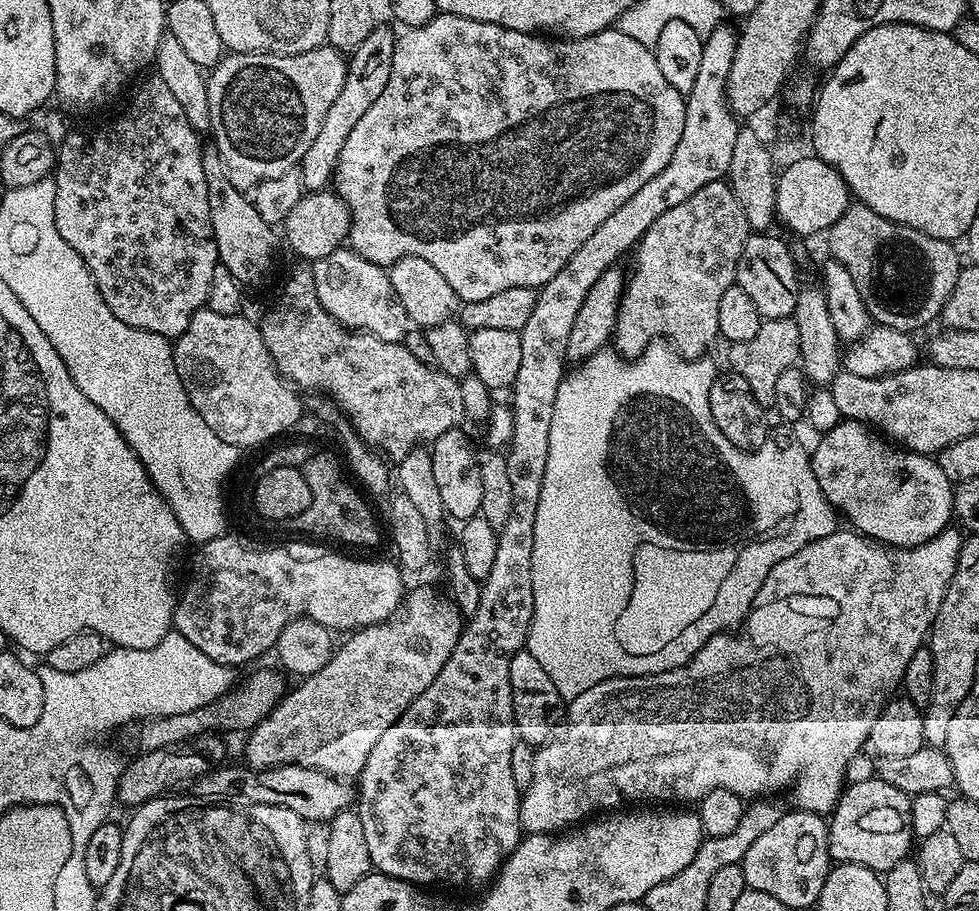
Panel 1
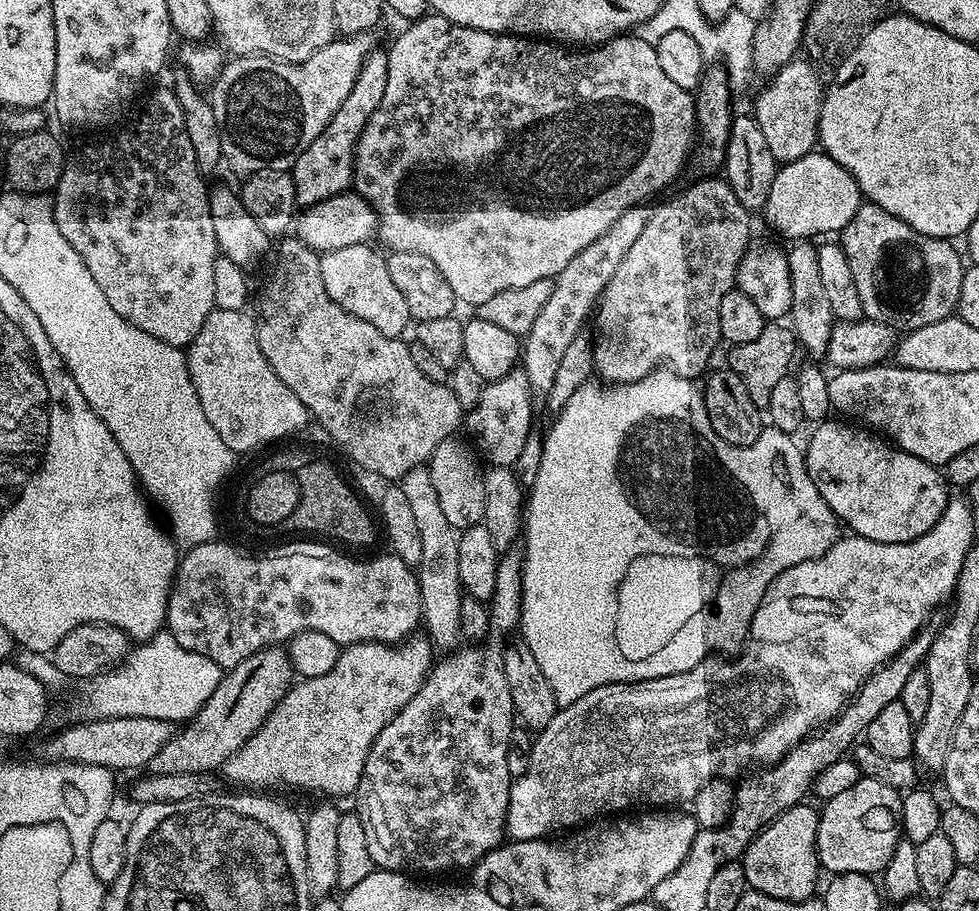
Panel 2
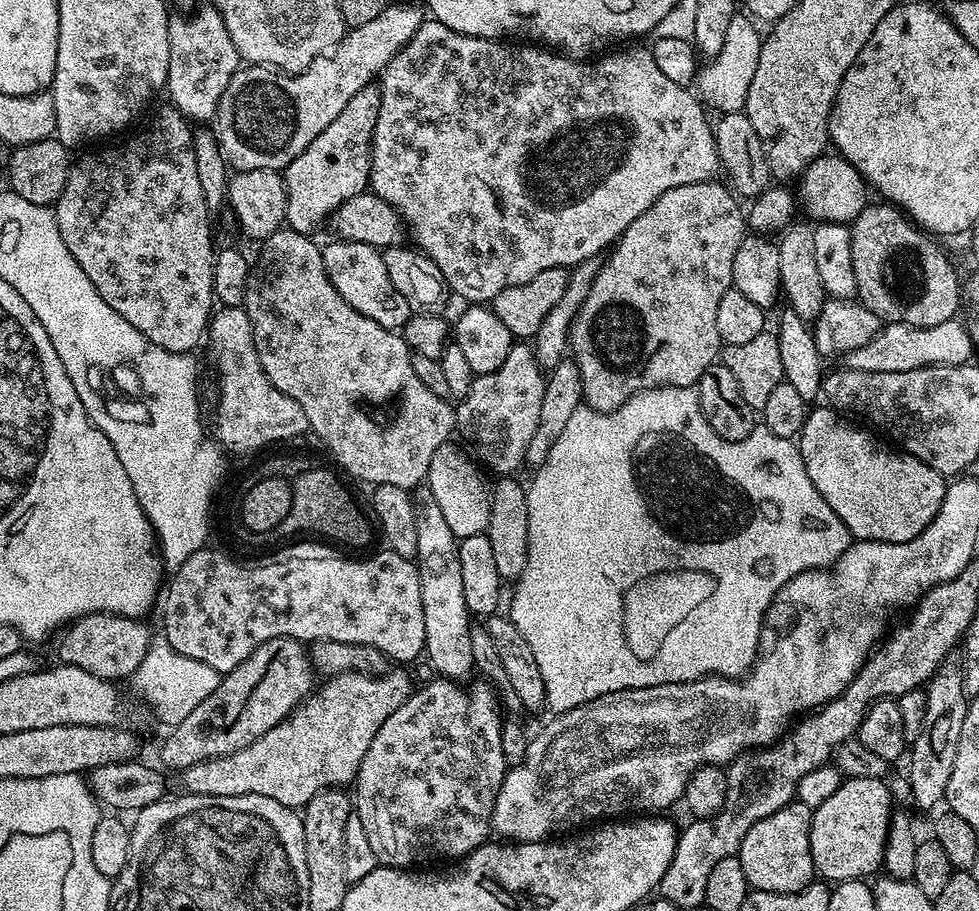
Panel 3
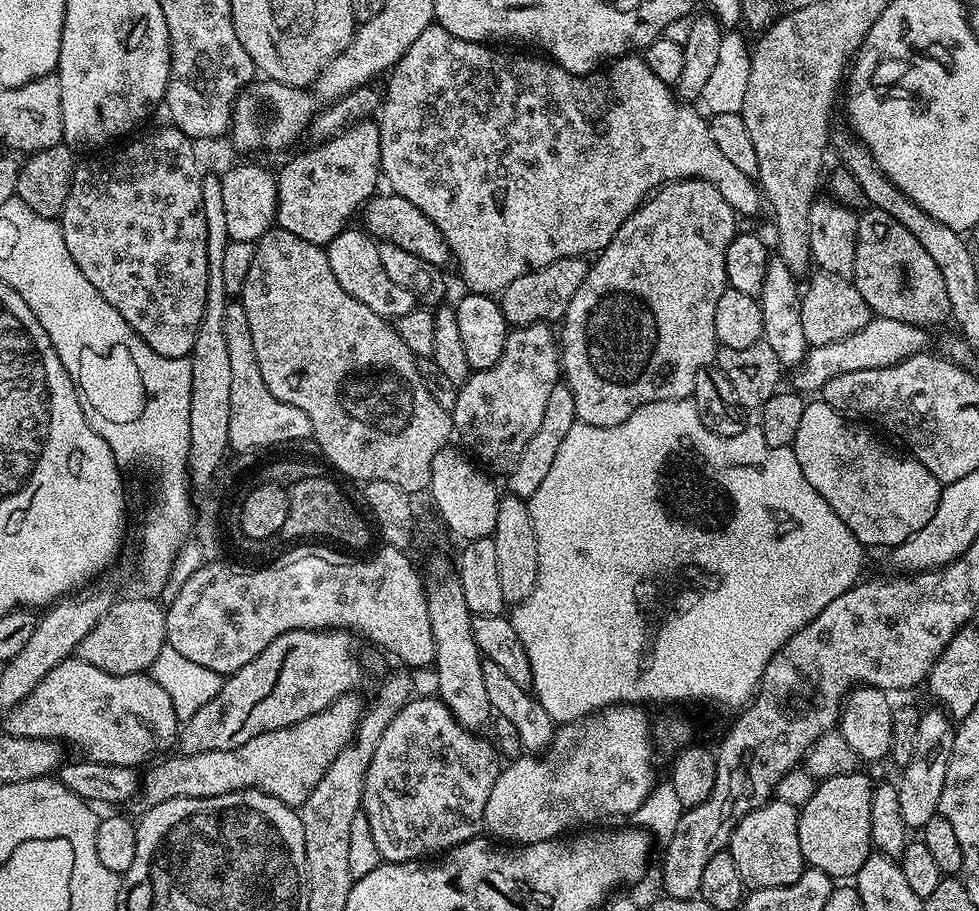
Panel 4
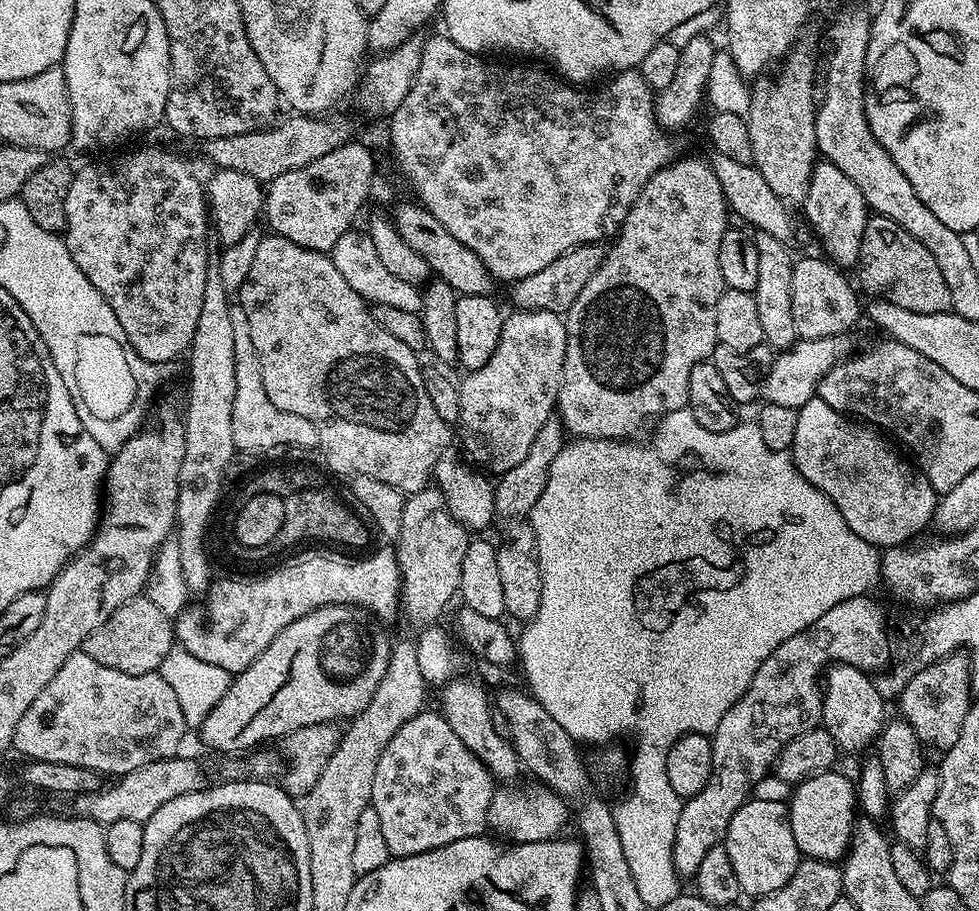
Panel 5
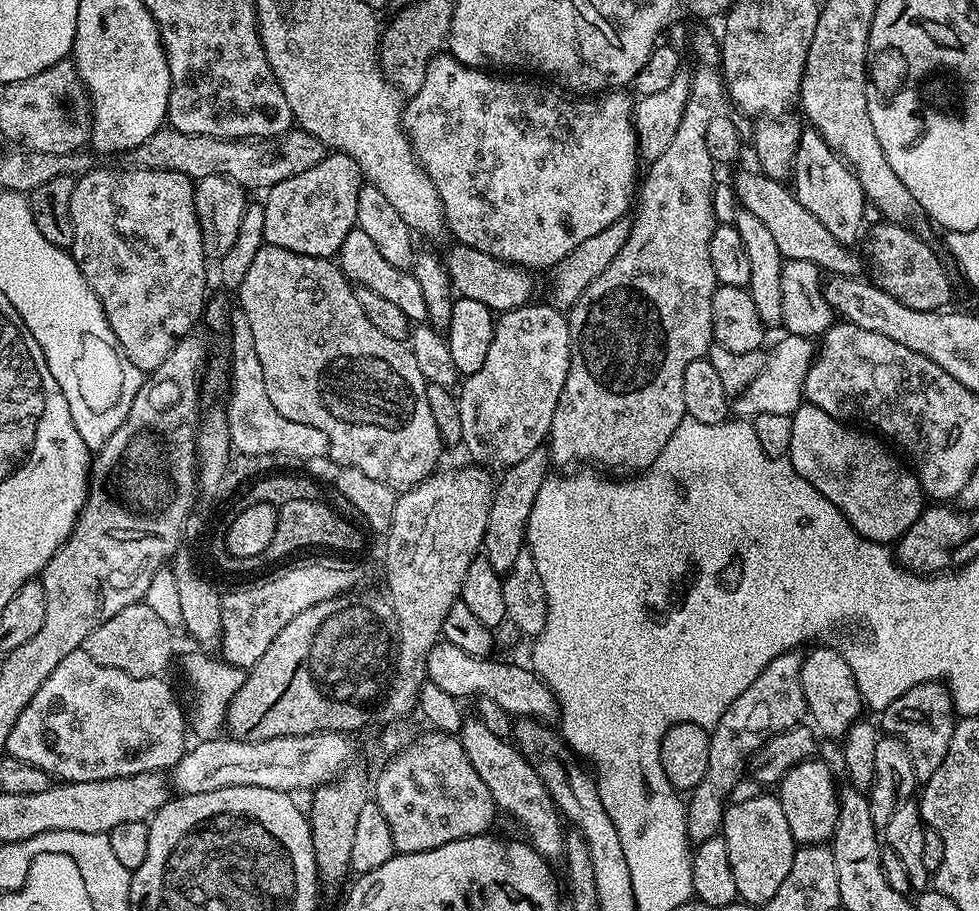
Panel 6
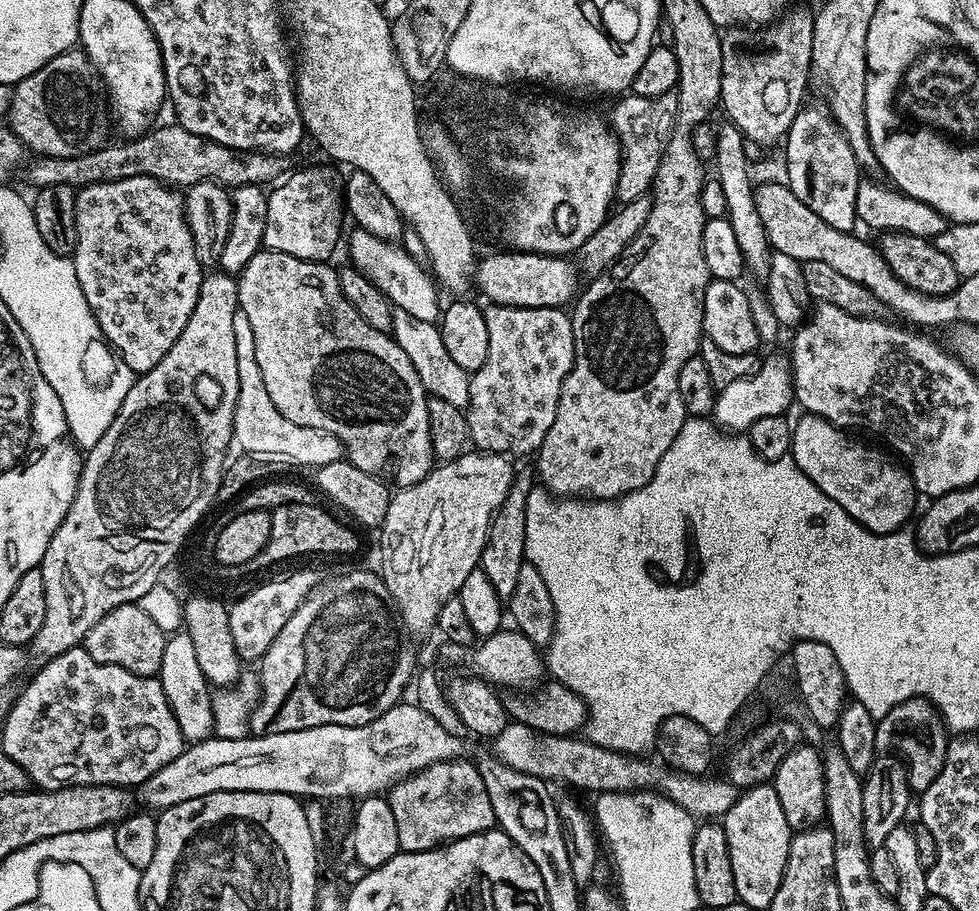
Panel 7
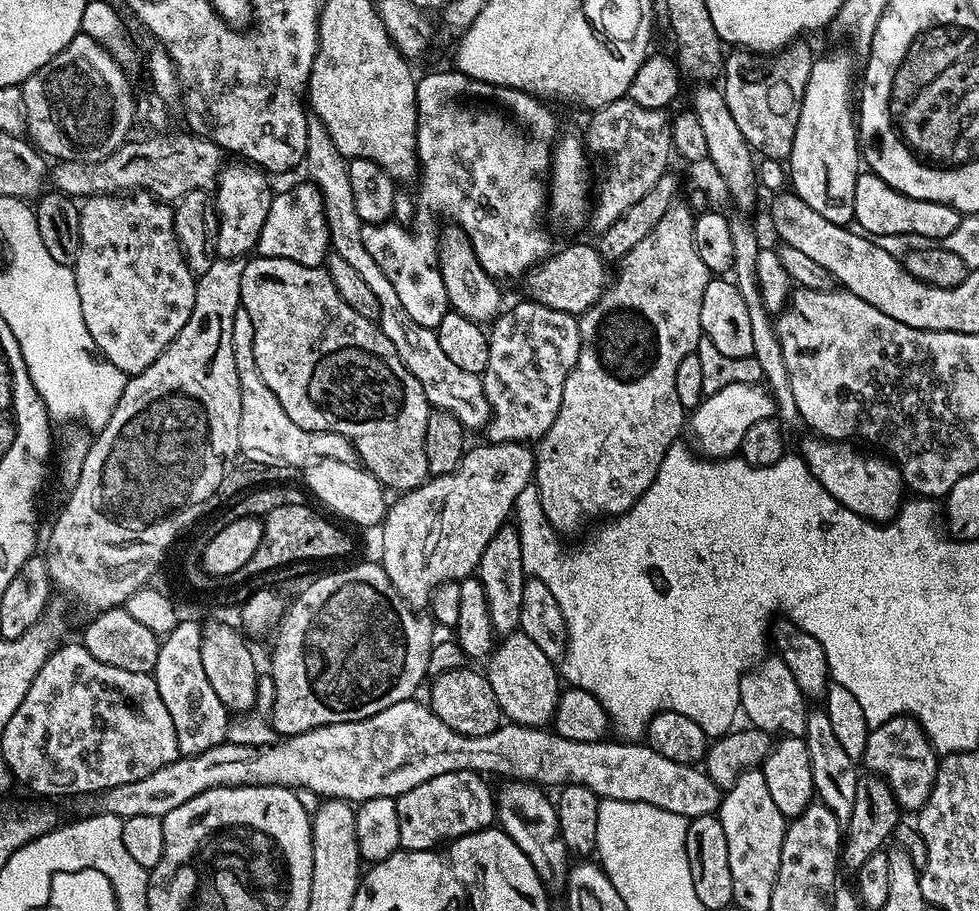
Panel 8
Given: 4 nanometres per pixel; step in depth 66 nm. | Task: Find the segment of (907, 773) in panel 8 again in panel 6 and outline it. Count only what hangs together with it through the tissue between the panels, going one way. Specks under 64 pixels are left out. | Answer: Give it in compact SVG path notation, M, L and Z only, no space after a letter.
M940 682L914 686L906 690L902 698L894 698L894 702L890 702L890 706L883 709L879 716L879 727L885 733L903 740L904 745L908 747L908 753L914 762L917 781L929 780L934 770L942 766L942 758L946 758L946 750L950 750L950 738L958 723L952 707L952 696L947 687Z

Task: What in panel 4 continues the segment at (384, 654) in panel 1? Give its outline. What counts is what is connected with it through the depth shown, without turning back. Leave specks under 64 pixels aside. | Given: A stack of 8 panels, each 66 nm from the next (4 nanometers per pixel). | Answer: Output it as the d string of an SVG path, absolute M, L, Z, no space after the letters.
M349 694L349 695L343 696L342 698L338 698L328 707L328 709L325 712L319 712L318 714L314 714L310 718L302 718L301 720L299 720L299 722L297 722L297 724L291 724L290 726L286 726L282 730L270 730L266 734L258 734L254 738L250 738L250 742L246 742L245 744L243 744L242 746L238 746L234 750L226 750L225 752L223 752L222 750L206 750L205 752L199 752L198 754L175 754L176 756L169 755L167 758L164 758L164 759L169 758L169 760L161 759L159 762L156 762L156 763L161 762L161 764L156 764L153 766L152 769L149 770L148 773L146 771L143 773L142 800L144 796L144 800L146 802L145 805L151 806L153 804L161 804L162 802L166 802L167 800L173 800L174 798L214 798L215 796L221 796L222 794L230 794L231 792L246 792L249 790L255 790L258 792L267 792L269 796L278 798L279 800L282 801L282 803L289 804L289 806L291 806L292 808L299 809L300 805L306 802L306 798L310 798L310 790L314 790L314 786L318 786L318 782L322 782L322 774L326 774L326 770L330 770L330 764L334 762L336 758L338 758L338 754L340 753L340 751L342 751L342 749L344 749L347 744L350 744L352 742L352 739L356 737L356 726L357 724L360 723L360 717L362 715L362 703L360 704L360 700L358 697L359 695Z

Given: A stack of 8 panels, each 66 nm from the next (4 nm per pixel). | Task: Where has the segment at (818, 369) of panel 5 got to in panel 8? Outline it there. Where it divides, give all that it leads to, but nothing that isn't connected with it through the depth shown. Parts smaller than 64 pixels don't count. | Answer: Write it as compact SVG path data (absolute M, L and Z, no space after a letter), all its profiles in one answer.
M763 383L731 384L730 386L722 386L722 390L707 393L698 407L691 409L690 432L692 428L693 440L691 440L691 443L694 445L695 451L699 453L701 457L711 458L713 460L732 458L739 453L742 438L746 434L746 430L750 430L750 426L754 426L754 422L771 420L775 416L776 403L774 402L772 393L768 391Z

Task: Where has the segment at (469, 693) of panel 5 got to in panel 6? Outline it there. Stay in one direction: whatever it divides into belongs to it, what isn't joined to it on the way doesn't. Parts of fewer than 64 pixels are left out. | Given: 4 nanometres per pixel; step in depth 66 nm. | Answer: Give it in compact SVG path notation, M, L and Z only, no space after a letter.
M479 718L471 719L463 721L458 733L462 750L466 750L466 758L470 758L470 766L474 766L474 770L478 770L478 778L486 782L486 790L490 790L497 809L501 813L509 812L524 827L523 835L533 850L549 862L559 861L564 854L566 832L560 829L562 817L537 774L536 767L515 743L489 731L489 727L484 726Z

